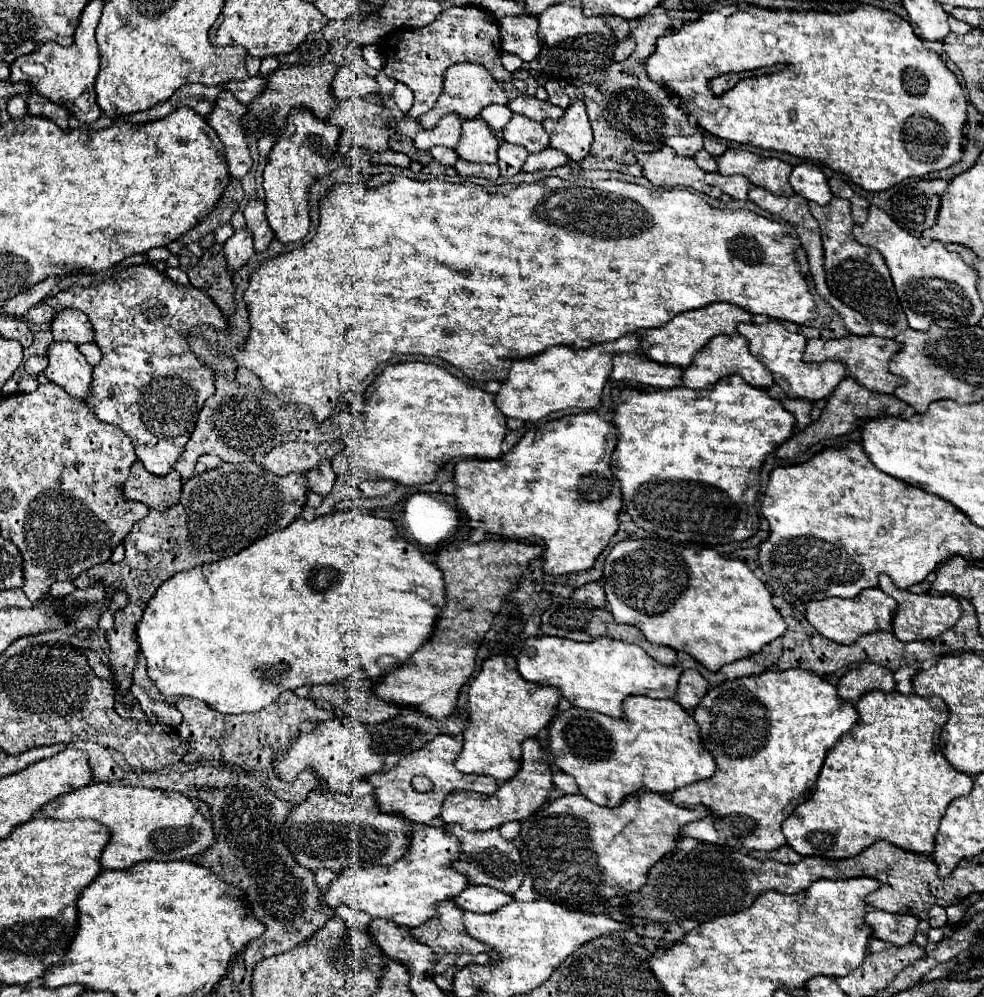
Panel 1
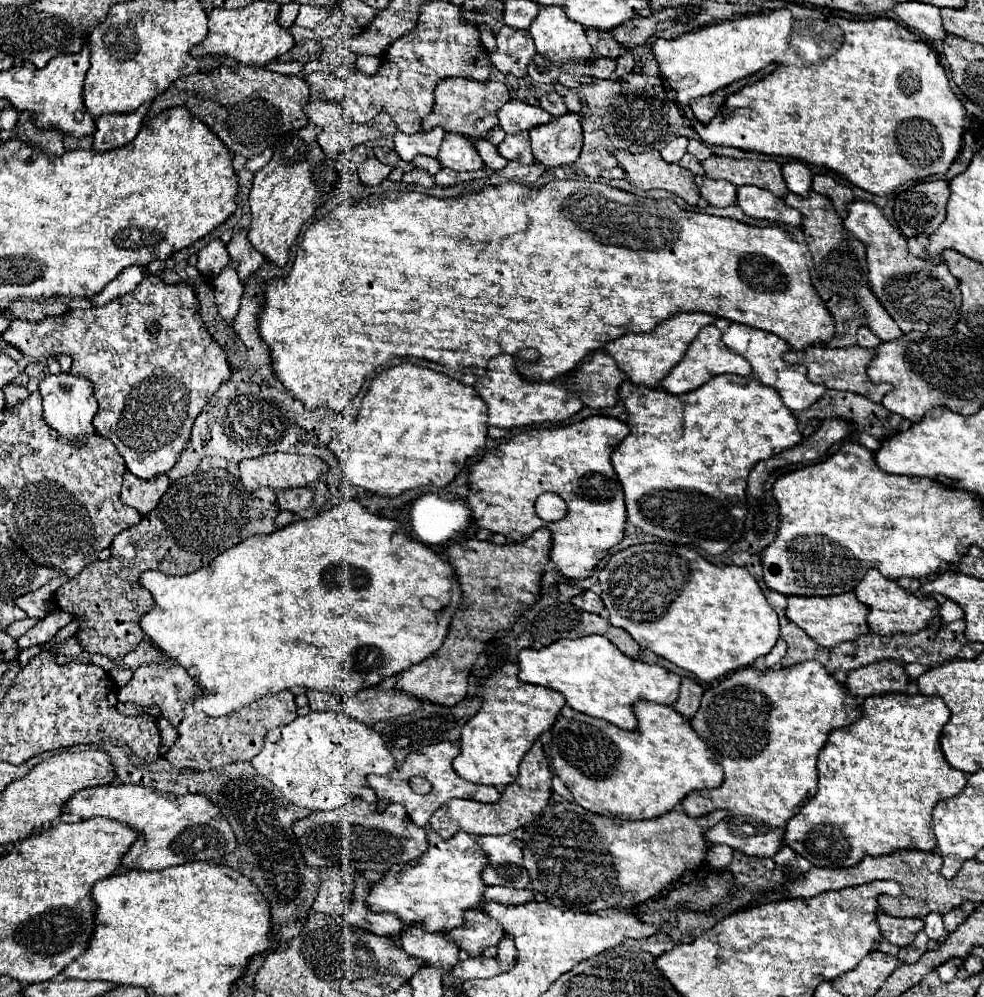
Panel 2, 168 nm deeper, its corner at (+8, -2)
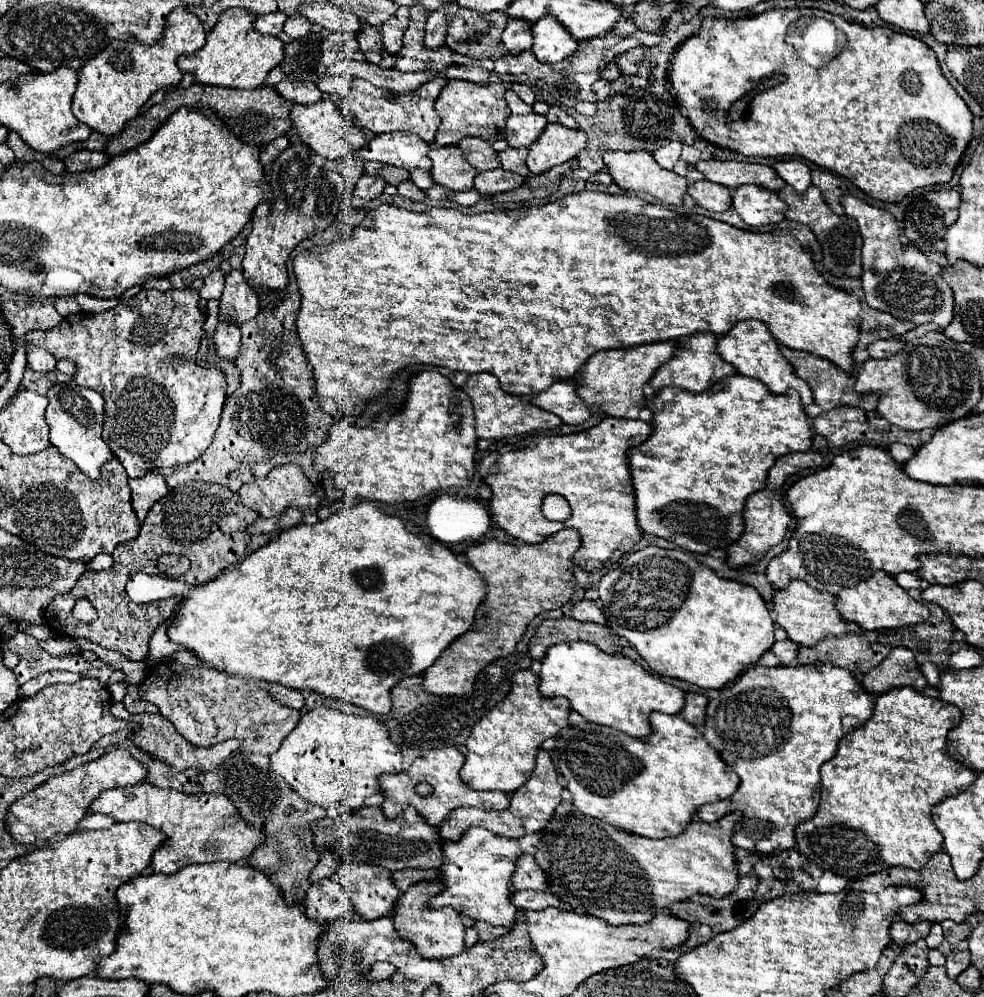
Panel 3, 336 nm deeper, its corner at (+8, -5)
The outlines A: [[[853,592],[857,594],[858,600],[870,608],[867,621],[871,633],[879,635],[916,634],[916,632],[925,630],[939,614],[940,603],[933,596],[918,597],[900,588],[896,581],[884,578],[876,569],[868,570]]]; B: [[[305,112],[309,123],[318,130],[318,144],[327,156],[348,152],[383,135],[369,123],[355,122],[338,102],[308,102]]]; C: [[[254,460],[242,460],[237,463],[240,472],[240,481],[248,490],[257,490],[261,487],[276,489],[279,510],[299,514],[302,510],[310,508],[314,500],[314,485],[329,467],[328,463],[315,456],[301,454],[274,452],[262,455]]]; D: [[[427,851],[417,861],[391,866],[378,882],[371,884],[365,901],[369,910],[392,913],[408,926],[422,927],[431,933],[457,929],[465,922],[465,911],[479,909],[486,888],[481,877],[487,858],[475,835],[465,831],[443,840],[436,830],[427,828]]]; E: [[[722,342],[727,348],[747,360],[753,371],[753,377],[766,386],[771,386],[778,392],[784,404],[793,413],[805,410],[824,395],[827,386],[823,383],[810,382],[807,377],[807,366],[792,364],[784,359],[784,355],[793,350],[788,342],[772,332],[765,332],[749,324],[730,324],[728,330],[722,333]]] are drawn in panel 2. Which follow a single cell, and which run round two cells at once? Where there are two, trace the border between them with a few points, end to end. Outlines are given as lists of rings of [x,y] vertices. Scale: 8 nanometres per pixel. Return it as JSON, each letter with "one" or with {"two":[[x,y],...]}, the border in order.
{"A":"one","B":"one","C":{"two":[[311,486],[303,485],[277,491]]},"D":"one","E":"one"}

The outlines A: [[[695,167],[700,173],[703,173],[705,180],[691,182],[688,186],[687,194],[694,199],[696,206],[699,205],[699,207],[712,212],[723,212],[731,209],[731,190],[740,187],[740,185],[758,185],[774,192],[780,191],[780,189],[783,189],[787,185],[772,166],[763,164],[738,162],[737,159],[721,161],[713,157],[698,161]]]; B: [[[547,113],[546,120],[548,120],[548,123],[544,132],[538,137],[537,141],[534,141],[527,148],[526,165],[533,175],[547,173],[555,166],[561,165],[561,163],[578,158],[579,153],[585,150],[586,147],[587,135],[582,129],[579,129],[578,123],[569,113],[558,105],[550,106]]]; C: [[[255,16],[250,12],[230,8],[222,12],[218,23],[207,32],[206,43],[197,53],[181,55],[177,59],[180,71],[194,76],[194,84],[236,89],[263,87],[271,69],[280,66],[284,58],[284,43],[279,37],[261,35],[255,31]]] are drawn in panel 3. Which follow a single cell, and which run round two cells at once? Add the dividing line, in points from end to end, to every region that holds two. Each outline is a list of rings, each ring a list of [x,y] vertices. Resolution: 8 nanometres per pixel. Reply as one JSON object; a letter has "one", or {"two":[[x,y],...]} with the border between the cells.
{"A":{"two":[[705,180],[719,182],[730,190]]},"B":{"two":[[548,122],[558,122],[570,128],[578,129]]},"C":"one"}

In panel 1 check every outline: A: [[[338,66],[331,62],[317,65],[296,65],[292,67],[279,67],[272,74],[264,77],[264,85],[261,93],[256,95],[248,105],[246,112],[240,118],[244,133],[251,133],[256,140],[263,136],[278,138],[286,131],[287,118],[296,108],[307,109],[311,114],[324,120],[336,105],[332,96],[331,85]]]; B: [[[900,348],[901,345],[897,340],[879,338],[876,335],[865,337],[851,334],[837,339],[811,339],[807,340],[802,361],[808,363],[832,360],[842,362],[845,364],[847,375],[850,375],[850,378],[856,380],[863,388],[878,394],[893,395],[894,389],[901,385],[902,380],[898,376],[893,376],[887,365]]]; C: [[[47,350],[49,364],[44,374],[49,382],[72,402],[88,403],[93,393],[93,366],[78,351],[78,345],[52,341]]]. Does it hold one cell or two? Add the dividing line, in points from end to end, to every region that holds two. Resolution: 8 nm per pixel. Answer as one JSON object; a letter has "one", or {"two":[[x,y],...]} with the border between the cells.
{"A":"one","B":"one","C":"one"}

